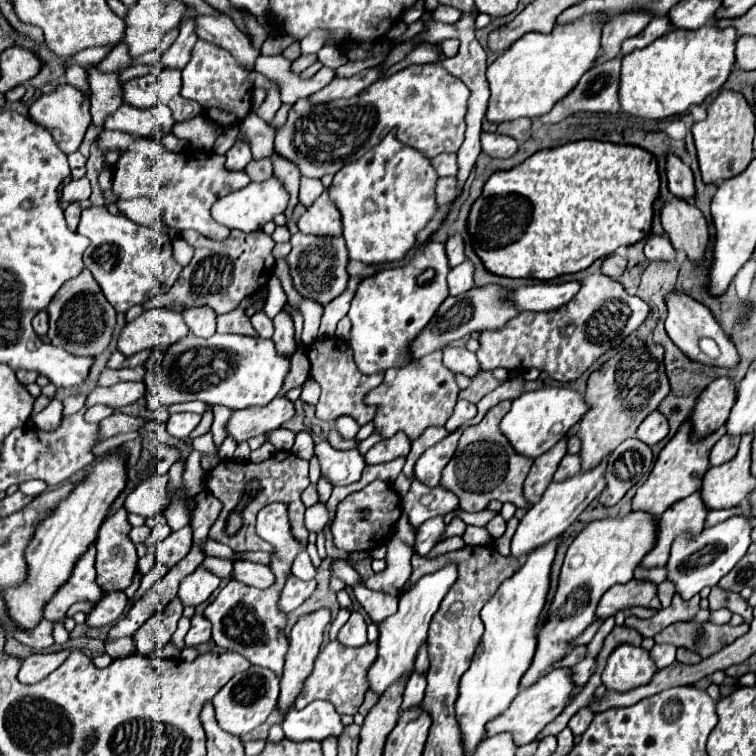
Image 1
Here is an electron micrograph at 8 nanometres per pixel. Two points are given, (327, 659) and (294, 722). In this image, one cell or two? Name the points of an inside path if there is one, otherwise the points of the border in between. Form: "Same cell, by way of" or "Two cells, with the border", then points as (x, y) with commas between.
Two cells, with the border (293, 709), (301, 710), (313, 701), (325, 700), (331, 702), (336, 712), (341, 715)

